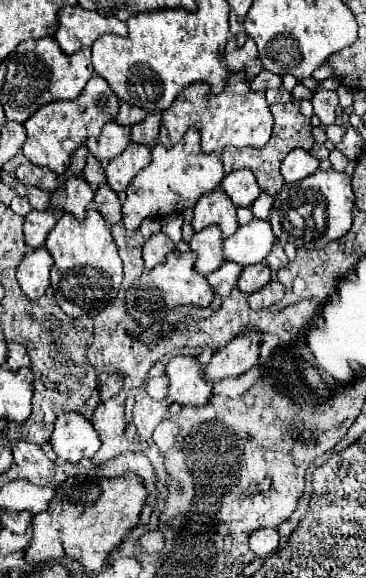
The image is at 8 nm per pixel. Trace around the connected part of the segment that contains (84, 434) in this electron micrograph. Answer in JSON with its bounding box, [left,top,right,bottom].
[49,413,101,463]

